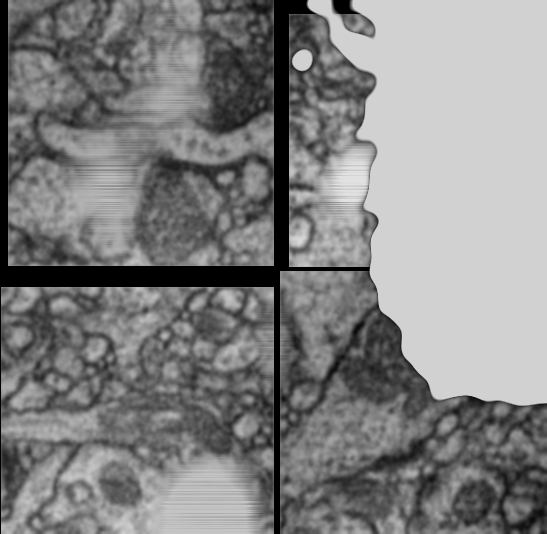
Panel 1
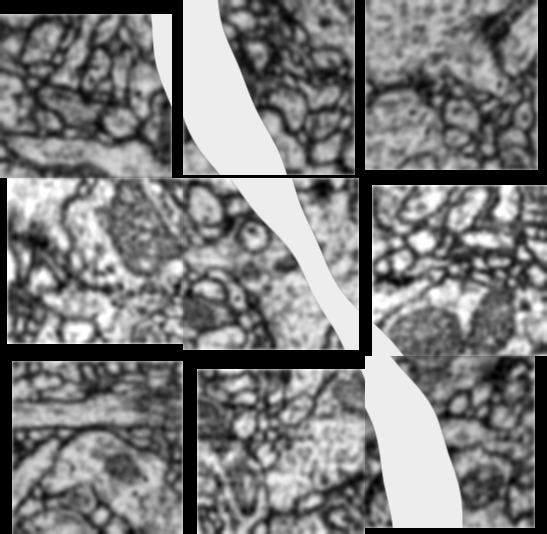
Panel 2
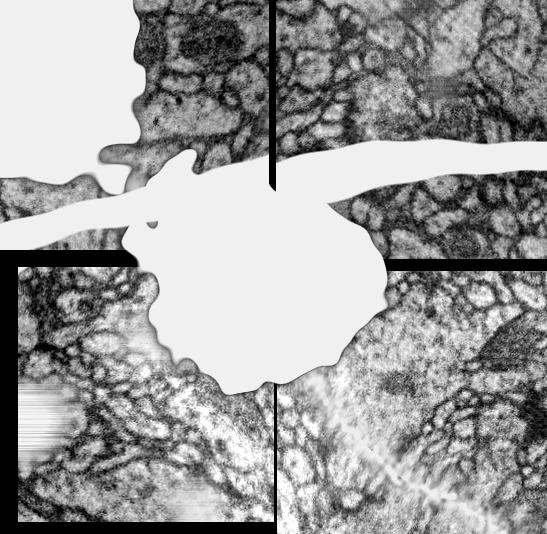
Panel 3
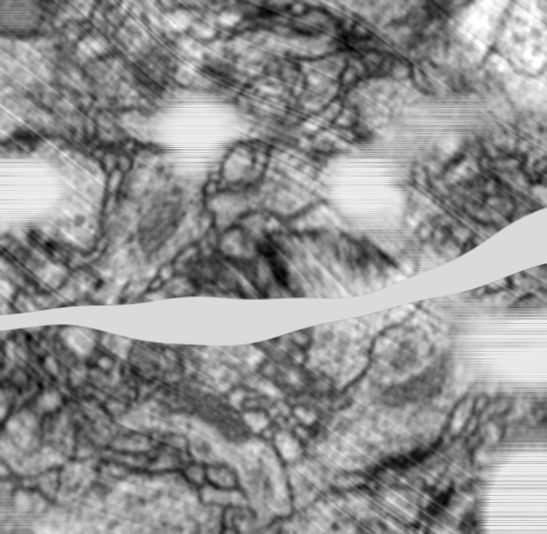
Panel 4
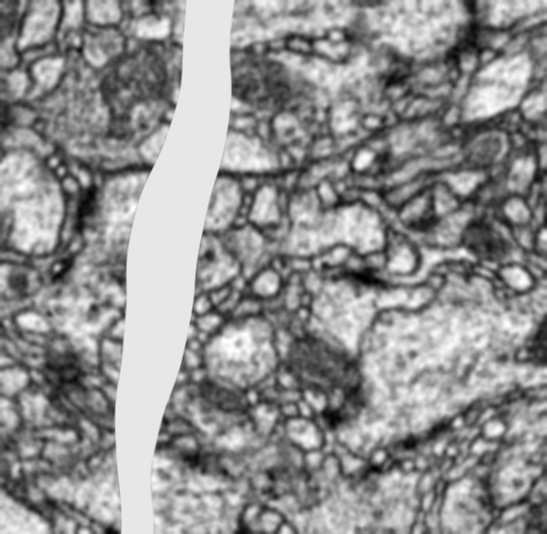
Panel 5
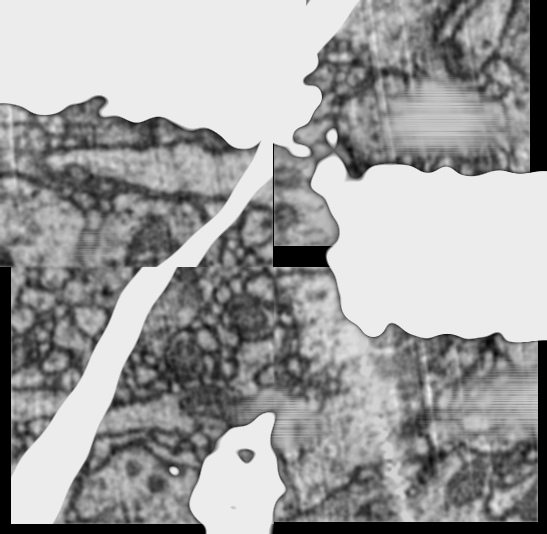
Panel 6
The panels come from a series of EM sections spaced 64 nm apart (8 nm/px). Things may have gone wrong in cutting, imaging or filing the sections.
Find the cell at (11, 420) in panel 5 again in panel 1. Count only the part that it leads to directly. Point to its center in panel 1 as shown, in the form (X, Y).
(32, 395)

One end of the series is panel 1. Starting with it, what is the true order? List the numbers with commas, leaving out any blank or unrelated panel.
1, 2, 6, 4, 3, 5

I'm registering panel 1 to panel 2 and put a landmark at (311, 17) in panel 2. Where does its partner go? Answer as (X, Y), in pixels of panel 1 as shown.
(321, 31)

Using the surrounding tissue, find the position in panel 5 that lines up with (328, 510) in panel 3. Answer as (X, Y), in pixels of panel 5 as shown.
(336, 475)

